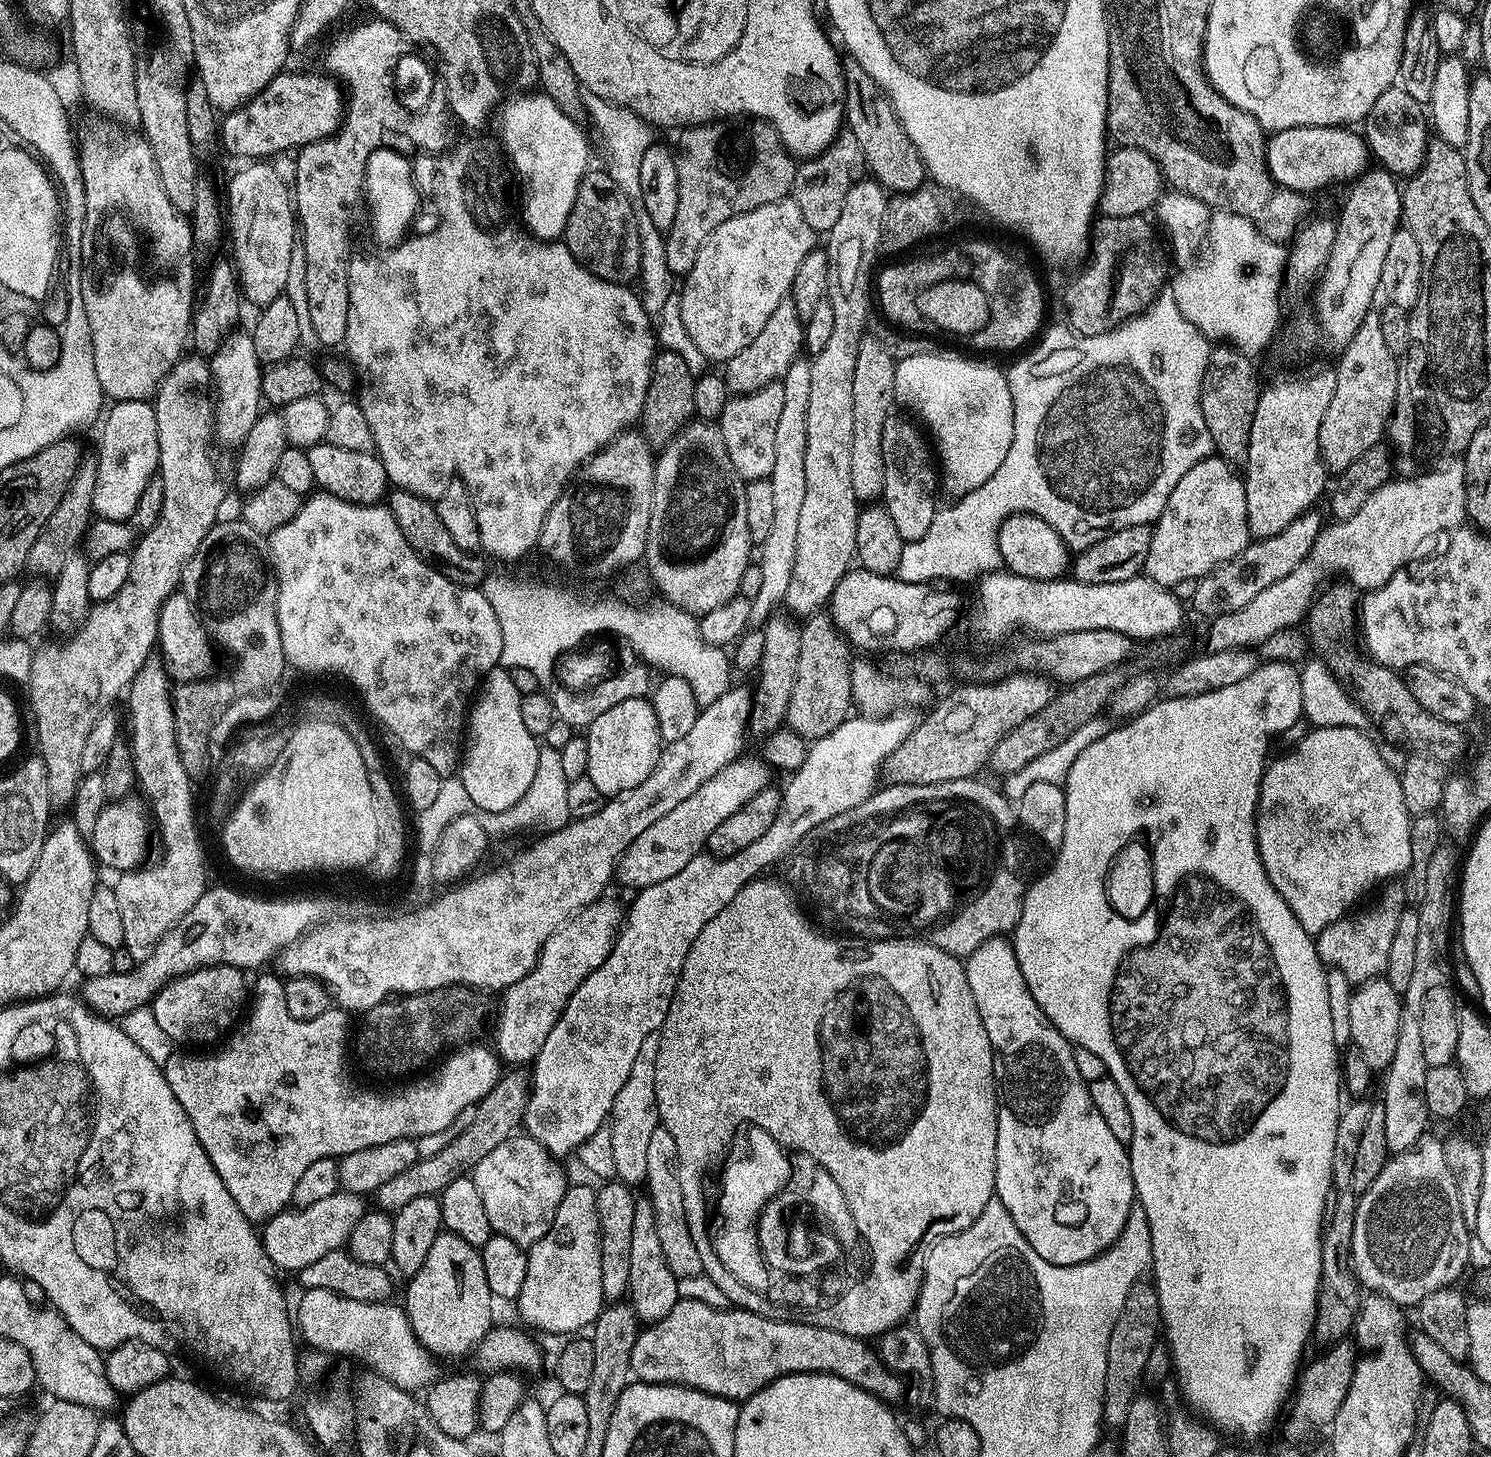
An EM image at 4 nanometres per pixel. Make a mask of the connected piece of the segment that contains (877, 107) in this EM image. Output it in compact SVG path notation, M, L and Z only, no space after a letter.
M845 59L842 64L844 74L844 120L847 131L858 138L858 146L862 146L864 163L867 171L889 193L913 192L926 182L924 159L918 154L914 142L906 134L902 122L896 117L894 106L888 100L888 95L881 90L878 82L862 70L858 61Z

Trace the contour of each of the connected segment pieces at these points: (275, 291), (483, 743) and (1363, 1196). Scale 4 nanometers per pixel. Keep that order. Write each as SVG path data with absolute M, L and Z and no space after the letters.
M248 162L241 172L232 176L226 200L226 228L232 232L234 270L243 299L255 306L274 302L285 295L292 276L292 251L298 248L298 221L294 196L284 185L280 172L268 162Z
M497 666L484 677L466 717L466 743L458 777L481 813L509 811L526 794L538 770L541 745L522 723L520 698L511 671Z
M1425 1134L1418 1138L1418 1142L1412 1148L1407 1148L1405 1152L1395 1153L1385 1164L1384 1168L1374 1178L1374 1182L1365 1192L1359 1193L1356 1201L1356 1213L1354 1214L1354 1238L1352 1239L1352 1254L1350 1263L1355 1271L1357 1281L1369 1293L1385 1296L1401 1306L1418 1306L1426 1294L1434 1294L1434 1290L1455 1285L1456 1279L1464 1272L1464 1267L1468 1264L1468 1251L1474 1248L1470 1239L1470 1229L1462 1218L1462 1206L1458 1206L1458 1186L1454 1186L1454 1178L1450 1178L1450 1166L1446 1166L1446 1154L1444 1153L1444 1140L1441 1137Z

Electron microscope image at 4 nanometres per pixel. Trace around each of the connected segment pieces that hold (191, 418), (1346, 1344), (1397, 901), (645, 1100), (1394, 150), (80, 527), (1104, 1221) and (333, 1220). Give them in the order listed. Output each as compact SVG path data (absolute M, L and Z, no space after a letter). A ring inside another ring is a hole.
M184 354L179 362L174 365L166 374L166 378L160 383L156 389L154 397L154 407L156 409L156 417L158 418L158 450L160 451L160 467L158 475L162 480L164 487L164 501L161 502L160 516L156 519L156 524L152 528L147 529L135 541L134 547L130 553L132 561L130 562L130 574L126 586L122 586L122 590L118 590L118 594L110 600L97 603L95 607L89 611L88 619L85 620L83 626L77 632L71 633L67 637L65 644L48 644L45 648L36 648L32 658L32 673L26 683L28 689L28 700L32 703L32 716L36 719L36 740L40 743L39 755L42 757L46 766L46 786L48 787L48 803L53 809L64 808L76 796L76 791L80 788L80 779L82 773L82 750L86 747L86 738L90 735L90 730L94 730L94 722L102 715L100 708L104 704L104 692L120 692L123 693L128 685L132 683L132 679L138 674L140 667L150 659L154 649L157 647L158 641L156 634L158 632L158 618L162 606L166 602L166 598L172 595L173 592L180 588L180 579L182 578L182 570L186 566L186 562L190 562L190 558L198 550L198 546L202 546L202 538L206 538L206 534L210 534L210 530L217 524L220 512L220 507L224 504L224 480L220 477L220 468L216 465L216 448L214 443L214 433L216 431L216 401L214 399L214 385L212 383L212 365L203 355L200 354Z
M1351 1339L1338 1340L1323 1349L1317 1360L1309 1359L1303 1365L1294 1388L1294 1395L1286 1408L1284 1432L1292 1440L1300 1440L1311 1434L1315 1428L1331 1425L1338 1414L1342 1402L1346 1398L1346 1390L1350 1390L1350 1378L1354 1374L1354 1365L1358 1349ZM1309 1363L1309 1364L1308 1364ZM1288 1412L1288 1417L1287 1416Z
M1385 883L1380 894L1376 904L1370 905L1365 912L1353 911L1343 916L1338 922L1326 926L1326 930L1315 933L1314 936L1316 953L1321 961L1328 968L1342 970L1342 974L1346 974L1346 978L1353 986L1383 977L1390 955L1390 945L1394 938L1394 930L1398 926L1398 918L1402 918L1406 907L1403 883Z
M659 1035L646 1038L646 1042L642 1042L642 1050L638 1050L638 1058L634 1058L634 1067L630 1070L630 1078L626 1078L626 1086L622 1086L622 1090L618 1090L618 1098L612 1107L610 1125L613 1132L616 1175L629 1186L645 1183L646 1149L648 1149L650 1137L660 1124L656 1091L654 1090L654 1062L658 1058L659 1045Z
M1393 86L1381 94L1370 106L1370 114L1362 122L1362 135L1375 163L1397 178L1414 175L1426 158L1430 139L1430 120L1425 105L1420 104L1406 90Z
M81 459L66 494L62 494L62 502L58 502L54 514L50 514L50 518L46 522L46 526L42 526L38 538L34 538L34 546L30 546L27 567L33 568L36 571L33 573L37 577L55 578L62 574L62 566L65 565L66 560L72 556L73 552L77 551L78 545L94 516L92 503L97 484L98 470L95 459Z
M1004 936L990 938L966 957L964 966L966 978L970 982L970 990L974 990L974 1002L978 1002L978 1014L982 1014L982 1026L986 1026L986 1034L990 1034L990 1046L994 1054L994 1066L996 1067L996 1079L998 1081L998 1150L996 1151L996 1195L995 1199L1010 1210L1010 1218L1014 1218L1014 1226L1022 1230L1026 1242L1034 1246L1038 1258L1046 1258L1051 1264L1081 1264L1087 1260L1093 1260L1098 1254L1102 1254L1122 1234L1122 1230L1128 1221L1128 1215L1132 1213L1132 1206L1136 1200L1136 1191L1132 1181L1132 1171L1128 1161L1128 1148L1114 1133L1106 1127L1106 1121L1102 1114L1090 1102L1090 1090L1088 1081L1078 1074L1078 1066L1074 1066L1073 1045L1063 1036L1058 1029L1046 1018L1046 1014L1034 1002L1034 994L1026 986L1026 978L1022 978L1022 970L1018 966L1016 951L1012 948L1011 939Z
M335 1192L330 1198L322 1198L322 1202L314 1202L314 1206L298 1208L289 1207L267 1221L262 1228L264 1249L272 1265L281 1273L298 1274L310 1262L318 1262L325 1254L339 1252L345 1247L358 1220L366 1211L365 1197L358 1192Z

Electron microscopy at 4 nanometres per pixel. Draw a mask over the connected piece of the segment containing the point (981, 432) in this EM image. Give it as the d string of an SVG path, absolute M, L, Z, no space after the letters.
M920 352L917 356L896 360L894 390L899 403L904 403L910 411L917 412L924 419L923 427L930 433L938 453L943 491L945 488L952 498L959 498L980 489L991 479L994 470L1002 466L1006 454L1010 454L1010 442L1014 442L1014 406L1010 398L1007 375L1003 371L999 372L994 365L975 364L974 361L963 360L960 356Z

